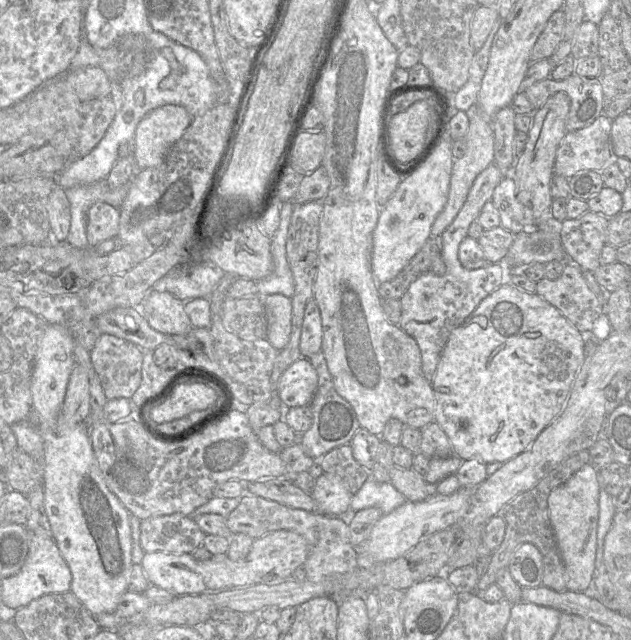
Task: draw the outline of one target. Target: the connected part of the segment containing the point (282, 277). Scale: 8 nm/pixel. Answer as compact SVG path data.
M293 201L280 203L280 224L275 234L271 237L274 270L268 277L256 281L258 295L261 297L282 294L292 298L294 295L294 279L286 255L288 229L294 208Z

